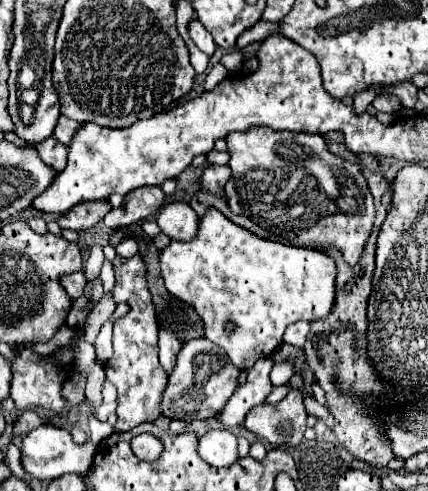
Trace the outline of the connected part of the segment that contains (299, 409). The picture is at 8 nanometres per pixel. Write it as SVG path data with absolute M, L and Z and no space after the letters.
M290 389L280 403L250 409L244 419L244 427L272 447L288 449L302 441L306 431L306 417L308 413L302 391Z

